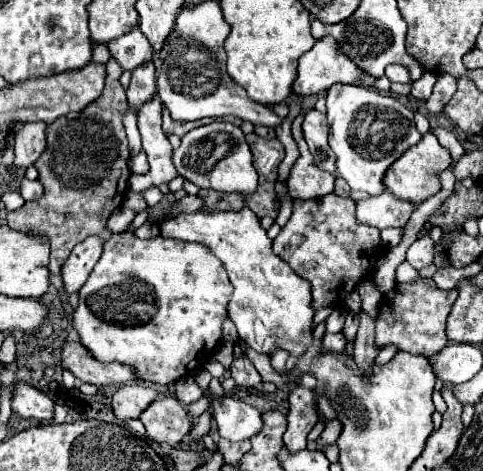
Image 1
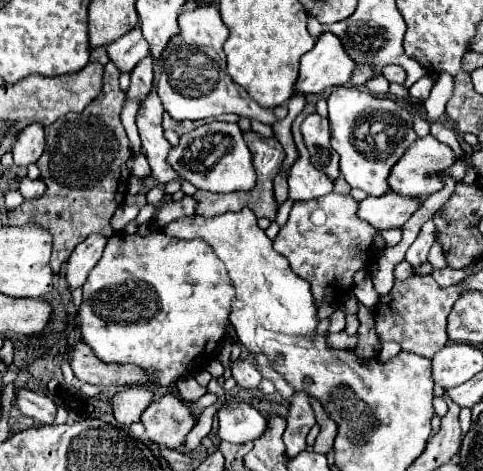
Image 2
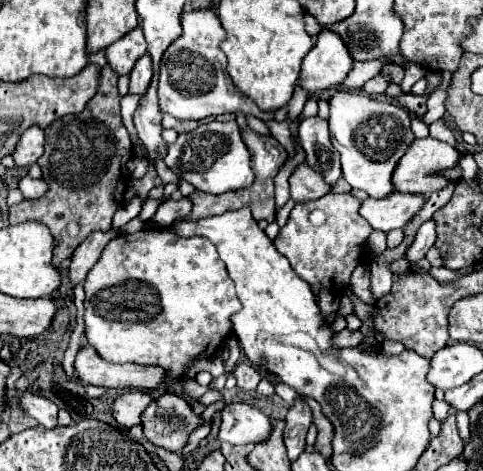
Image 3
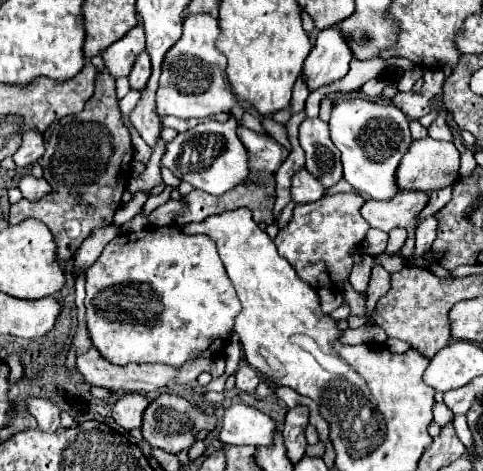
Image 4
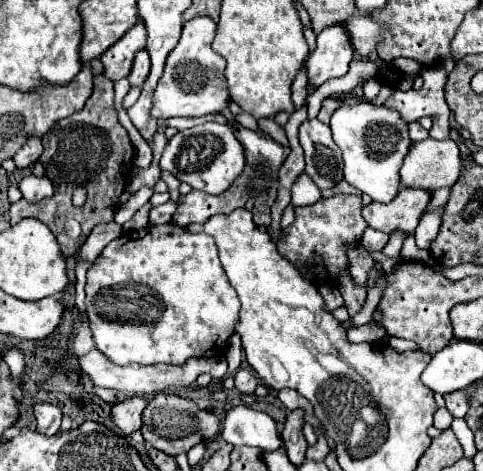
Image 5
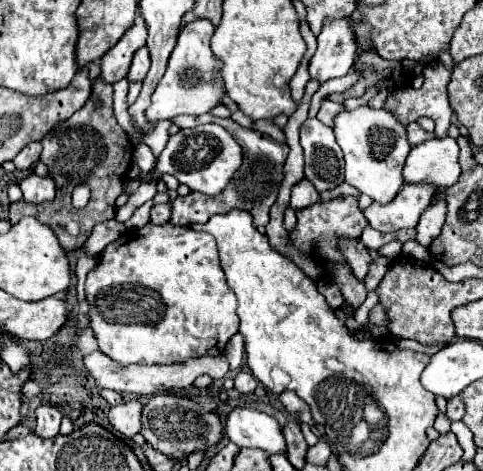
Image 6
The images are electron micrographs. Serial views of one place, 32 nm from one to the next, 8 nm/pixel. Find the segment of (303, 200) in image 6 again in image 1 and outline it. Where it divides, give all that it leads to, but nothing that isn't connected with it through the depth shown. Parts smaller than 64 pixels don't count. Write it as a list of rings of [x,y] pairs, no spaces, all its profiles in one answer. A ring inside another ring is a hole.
[[[300,113],[291,126],[293,138],[298,142],[298,148],[300,148],[300,158],[294,162],[286,186],[288,186],[290,198],[312,200],[312,198],[322,198],[322,196],[334,192],[336,176],[316,168],[316,164],[312,160],[312,154],[310,154],[308,144],[306,144],[301,132],[301,123],[304,120],[305,113]]]

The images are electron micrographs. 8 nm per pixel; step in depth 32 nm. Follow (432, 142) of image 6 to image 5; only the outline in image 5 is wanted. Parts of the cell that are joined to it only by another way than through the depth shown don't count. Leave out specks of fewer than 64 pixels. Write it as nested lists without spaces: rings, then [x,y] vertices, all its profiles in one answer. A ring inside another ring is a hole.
[[[426,138],[414,142],[400,168],[404,188],[448,188],[460,176],[460,150],[454,140]]]

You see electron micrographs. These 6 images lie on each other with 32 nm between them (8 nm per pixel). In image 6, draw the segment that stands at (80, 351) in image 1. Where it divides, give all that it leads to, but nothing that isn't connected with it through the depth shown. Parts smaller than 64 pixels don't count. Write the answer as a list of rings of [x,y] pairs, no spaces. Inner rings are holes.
[[[96,350],[88,356],[84,356],[84,368],[92,374],[92,378],[96,380],[96,384],[100,388],[110,388],[110,390],[116,390],[120,394],[152,396],[152,394],[158,394],[158,392],[168,390],[168,388],[190,388],[200,374],[208,374],[214,380],[222,380],[228,372],[228,360],[223,353],[219,353],[215,356],[205,355],[188,358],[182,364],[170,364],[170,366],[158,366],[158,364],[156,366],[138,366],[138,364],[120,366],[114,360],[110,360],[106,354]]]

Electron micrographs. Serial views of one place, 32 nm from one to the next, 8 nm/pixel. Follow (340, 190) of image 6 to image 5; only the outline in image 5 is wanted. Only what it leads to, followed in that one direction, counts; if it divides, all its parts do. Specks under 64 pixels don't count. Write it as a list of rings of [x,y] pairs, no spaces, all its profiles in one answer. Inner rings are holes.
[[[342,180],[340,184],[336,184],[336,188],[330,188],[330,190],[324,190],[322,196],[328,198],[328,196],[334,196],[334,194],[360,194],[354,186],[350,186],[346,180]]]

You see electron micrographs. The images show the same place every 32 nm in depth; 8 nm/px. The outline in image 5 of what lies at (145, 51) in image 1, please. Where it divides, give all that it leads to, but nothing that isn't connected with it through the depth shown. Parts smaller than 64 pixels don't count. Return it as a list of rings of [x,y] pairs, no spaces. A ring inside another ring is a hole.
[[[140,20],[132,30],[128,30],[114,46],[110,46],[100,56],[106,70],[104,74],[114,82],[126,78],[132,68],[132,60],[136,52],[144,50],[144,46],[146,46],[146,30],[144,30],[144,22]]]

